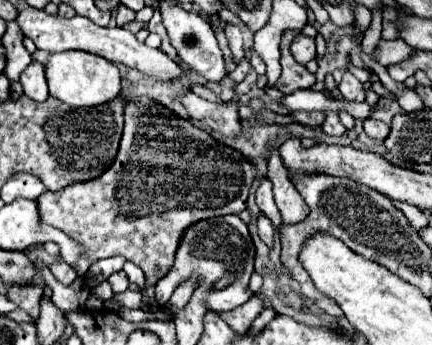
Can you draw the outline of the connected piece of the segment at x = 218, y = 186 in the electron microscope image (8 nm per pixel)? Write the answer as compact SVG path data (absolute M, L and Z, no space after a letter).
M141 98L125 108L125 130L115 162L93 180L69 184L59 192L43 192L37 204L43 224L63 230L87 248L87 256L75 264L79 276L93 262L121 254L145 272L141 308L155 310L155 282L167 274L183 228L195 220L245 210L255 176L257 170L239 152L215 142L205 130L181 120L165 106Z

